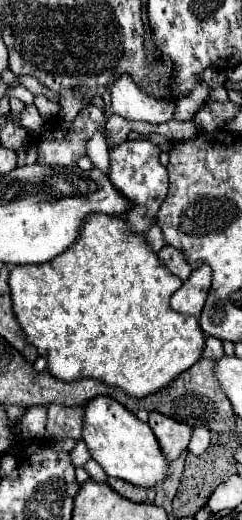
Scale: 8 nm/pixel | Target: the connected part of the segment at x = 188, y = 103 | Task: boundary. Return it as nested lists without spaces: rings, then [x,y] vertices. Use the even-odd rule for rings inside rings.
[[[202,81],[189,96],[185,97],[185,99],[179,99],[177,109],[175,109],[175,119],[177,121],[189,121],[189,119],[192,119],[193,115],[197,113],[197,109],[205,103],[209,91],[209,86]]]

